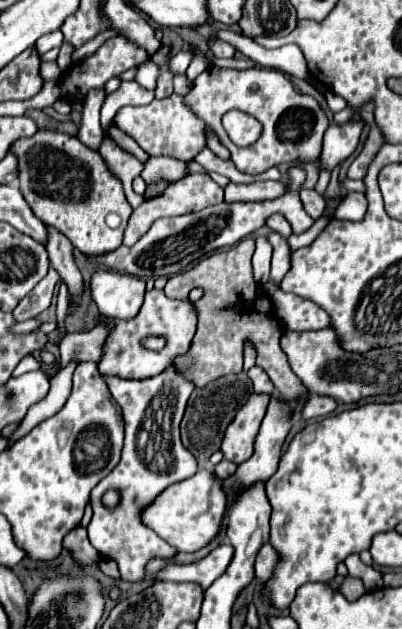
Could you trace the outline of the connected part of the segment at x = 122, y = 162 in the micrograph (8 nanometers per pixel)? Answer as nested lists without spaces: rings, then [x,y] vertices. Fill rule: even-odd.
[[[104,137],[104,141],[102,141],[98,151],[104,157],[104,161],[108,163],[110,171],[114,171],[116,177],[120,177],[120,181],[124,185],[124,193],[128,197],[128,203],[132,207],[138,207],[144,201],[144,197],[136,195],[132,191],[132,181],[142,173],[144,163],[140,163],[132,153],[124,151],[112,137]]]

